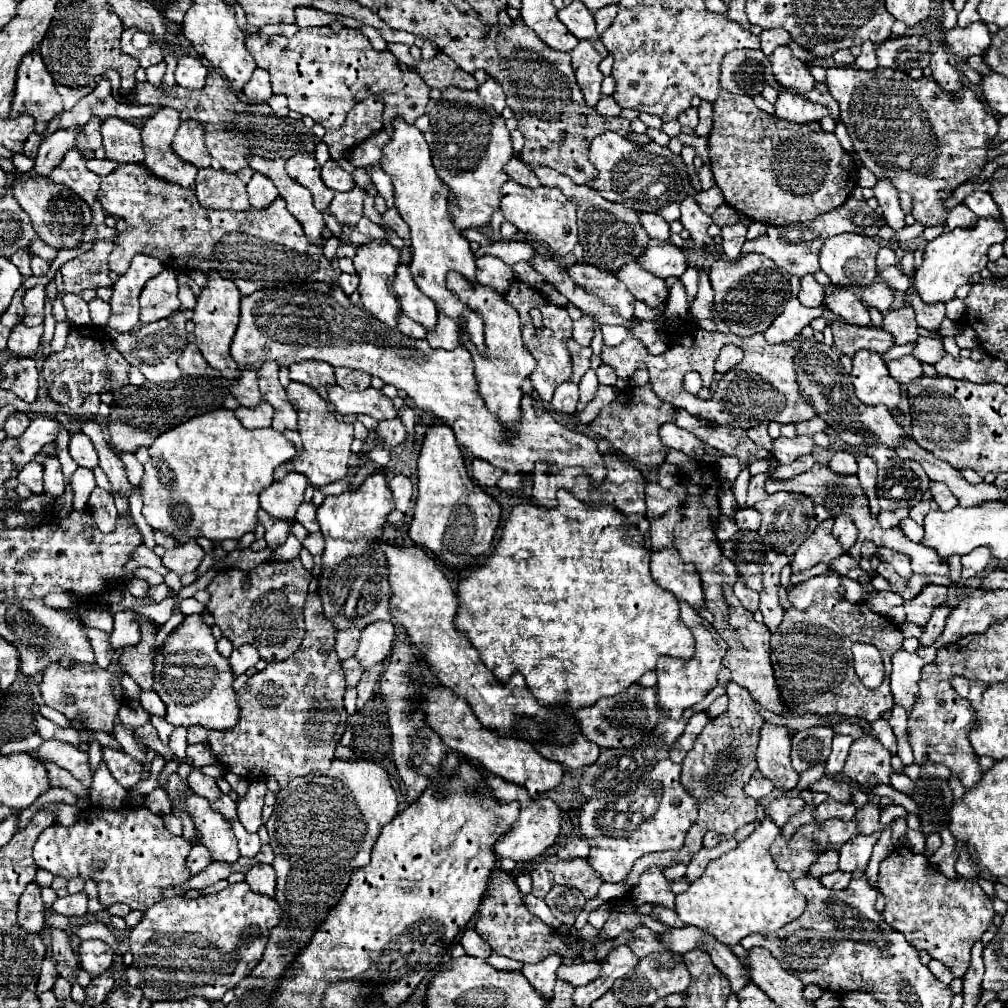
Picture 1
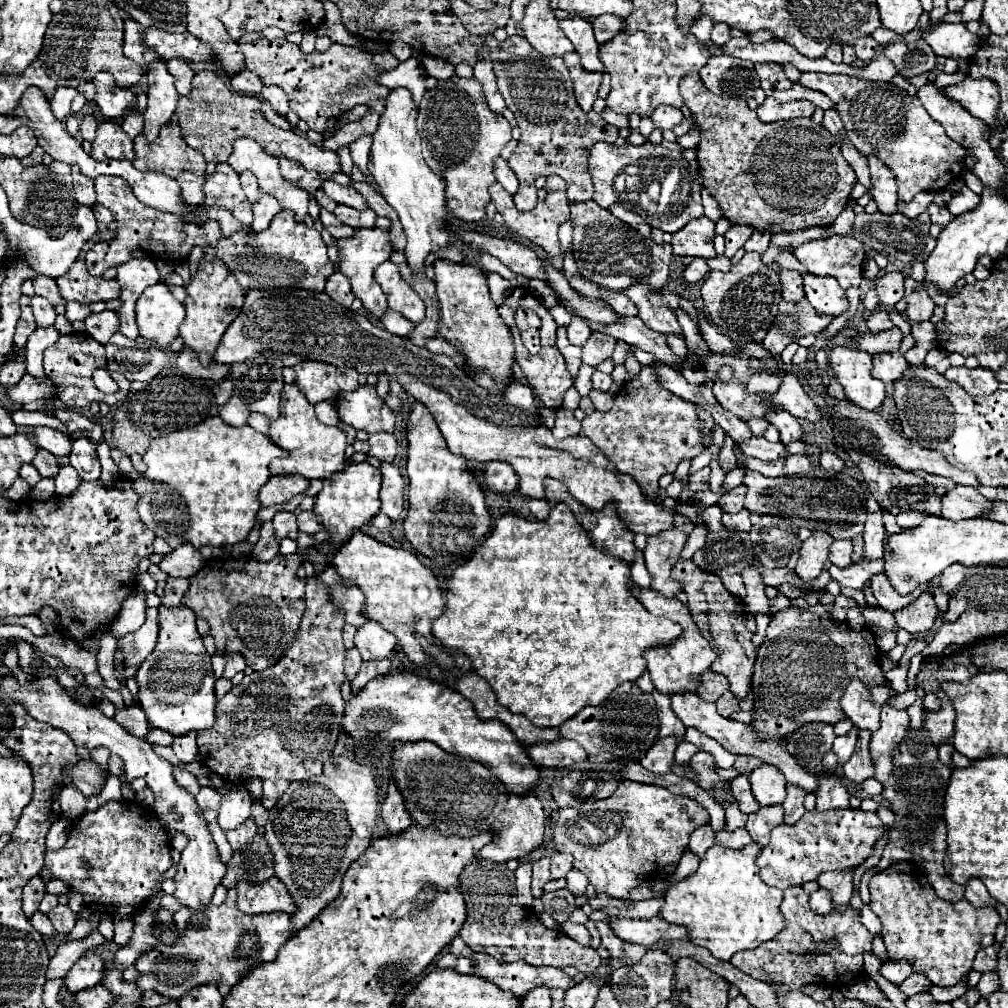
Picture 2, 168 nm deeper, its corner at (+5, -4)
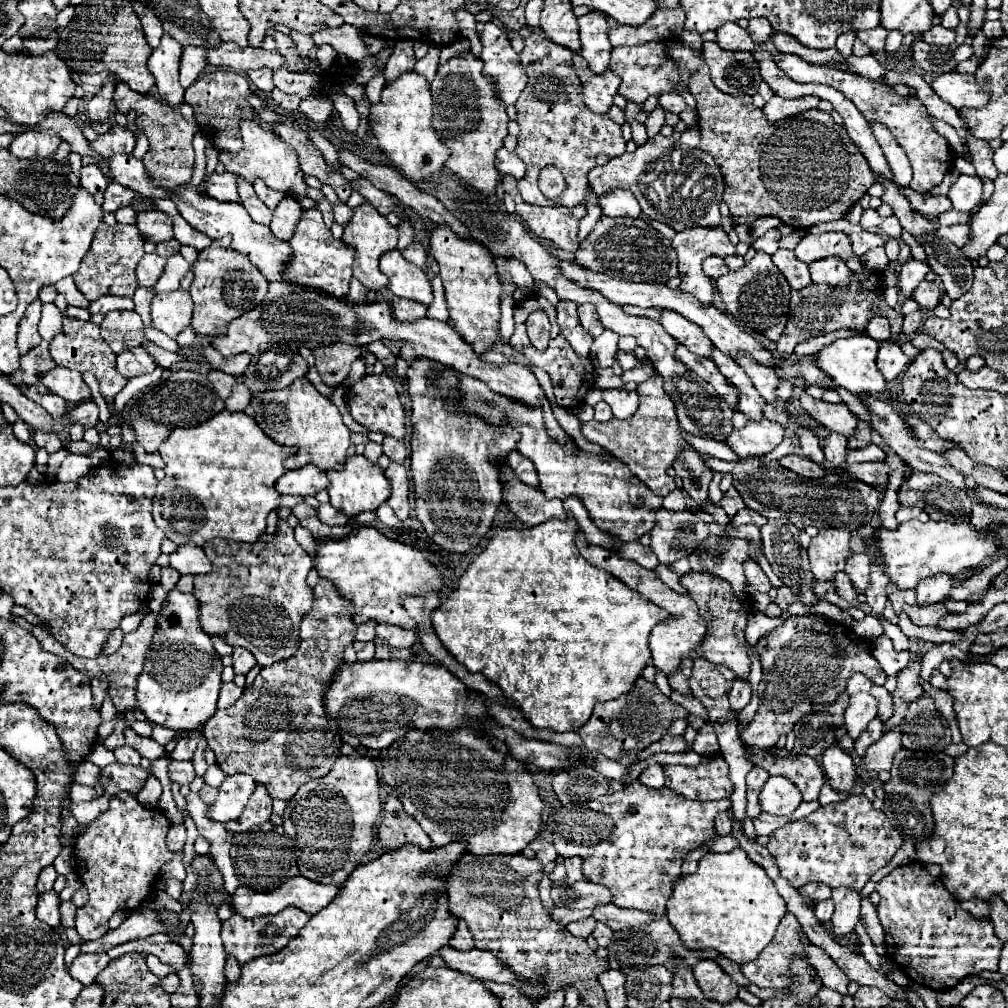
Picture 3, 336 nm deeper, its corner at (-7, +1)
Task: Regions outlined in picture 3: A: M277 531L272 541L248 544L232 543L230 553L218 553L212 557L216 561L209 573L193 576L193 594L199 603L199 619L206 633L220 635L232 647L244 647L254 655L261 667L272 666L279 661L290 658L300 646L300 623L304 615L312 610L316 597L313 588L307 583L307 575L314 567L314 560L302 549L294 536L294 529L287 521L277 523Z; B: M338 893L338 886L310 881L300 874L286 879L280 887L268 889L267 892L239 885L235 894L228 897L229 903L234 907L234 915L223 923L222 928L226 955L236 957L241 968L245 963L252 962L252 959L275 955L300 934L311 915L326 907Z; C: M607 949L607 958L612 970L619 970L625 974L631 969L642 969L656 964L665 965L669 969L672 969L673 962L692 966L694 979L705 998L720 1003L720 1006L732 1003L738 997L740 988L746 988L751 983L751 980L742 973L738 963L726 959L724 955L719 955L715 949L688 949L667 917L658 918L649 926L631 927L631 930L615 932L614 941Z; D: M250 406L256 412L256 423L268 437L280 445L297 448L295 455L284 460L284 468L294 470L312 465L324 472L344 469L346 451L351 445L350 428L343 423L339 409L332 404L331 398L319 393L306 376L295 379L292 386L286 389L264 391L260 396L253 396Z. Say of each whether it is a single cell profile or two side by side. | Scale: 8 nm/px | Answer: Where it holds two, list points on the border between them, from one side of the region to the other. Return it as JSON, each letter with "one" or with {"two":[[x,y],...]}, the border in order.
{"A":"one","B":{"two":[[234,912],[251,918],[273,915],[286,906],[295,906],[310,916]]},"C":{"two":[[692,966],[698,960],[712,959],[740,987]]},"D":"one"}

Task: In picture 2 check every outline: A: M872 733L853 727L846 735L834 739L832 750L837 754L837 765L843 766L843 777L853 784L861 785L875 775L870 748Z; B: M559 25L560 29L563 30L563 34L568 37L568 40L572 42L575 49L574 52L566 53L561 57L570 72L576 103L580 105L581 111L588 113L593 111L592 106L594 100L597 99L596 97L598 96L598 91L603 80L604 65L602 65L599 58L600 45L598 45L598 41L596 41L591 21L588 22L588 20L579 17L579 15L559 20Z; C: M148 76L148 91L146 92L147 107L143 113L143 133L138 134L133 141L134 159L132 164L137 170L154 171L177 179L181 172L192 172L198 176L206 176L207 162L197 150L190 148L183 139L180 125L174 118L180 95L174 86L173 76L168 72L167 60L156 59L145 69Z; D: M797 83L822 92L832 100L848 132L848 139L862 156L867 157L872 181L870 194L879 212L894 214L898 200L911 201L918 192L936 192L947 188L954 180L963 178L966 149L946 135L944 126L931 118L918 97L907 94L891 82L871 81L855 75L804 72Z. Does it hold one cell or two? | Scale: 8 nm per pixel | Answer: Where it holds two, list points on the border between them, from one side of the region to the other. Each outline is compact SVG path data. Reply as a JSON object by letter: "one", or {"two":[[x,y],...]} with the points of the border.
{"A":{"two":[[859,729],[854,749],[842,765]]},"B":{"two":[[575,50],[579,56],[579,63],[585,69],[602,72]]},"C":{"two":[[173,118],[169,119],[158,130],[158,134],[153,141],[147,139],[143,132]]},"D":{"two":[[867,157],[871,154],[875,155],[893,173],[896,180],[896,194],[899,199]]}}

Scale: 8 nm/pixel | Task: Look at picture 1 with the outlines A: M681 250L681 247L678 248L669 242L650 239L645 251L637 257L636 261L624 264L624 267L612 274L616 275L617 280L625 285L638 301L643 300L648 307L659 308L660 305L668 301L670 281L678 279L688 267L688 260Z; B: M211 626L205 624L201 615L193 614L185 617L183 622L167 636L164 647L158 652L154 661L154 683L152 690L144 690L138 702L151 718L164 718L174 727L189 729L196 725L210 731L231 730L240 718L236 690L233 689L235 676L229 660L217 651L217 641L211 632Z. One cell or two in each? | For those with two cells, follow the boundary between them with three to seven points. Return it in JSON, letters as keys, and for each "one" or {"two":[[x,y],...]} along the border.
{"A":{"two":[[635,261],[644,269],[669,281]]},"B":{"two":[[152,690],[160,697],[166,708],[164,718]]}}

